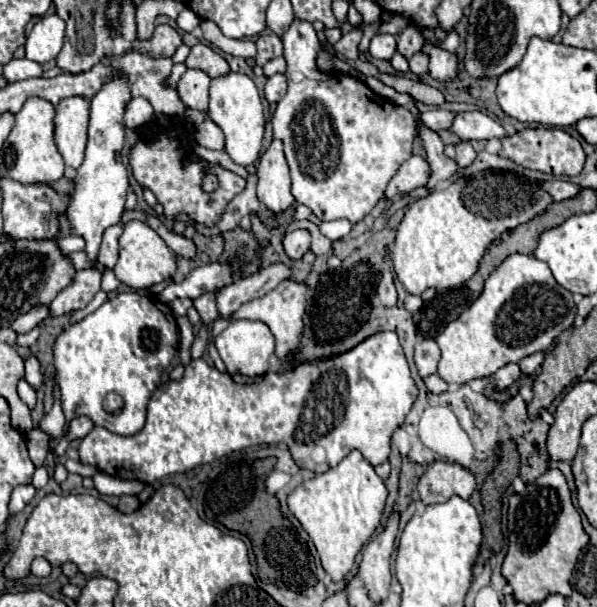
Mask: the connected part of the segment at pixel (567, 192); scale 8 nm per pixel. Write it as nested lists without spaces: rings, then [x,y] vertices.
[[[544,181],[544,183],[540,183],[552,197],[554,197],[554,201],[566,201],[566,199],[572,199],[572,197],[576,197],[576,193],[580,193],[580,185],[576,185],[576,183],[570,183],[570,181]]]

